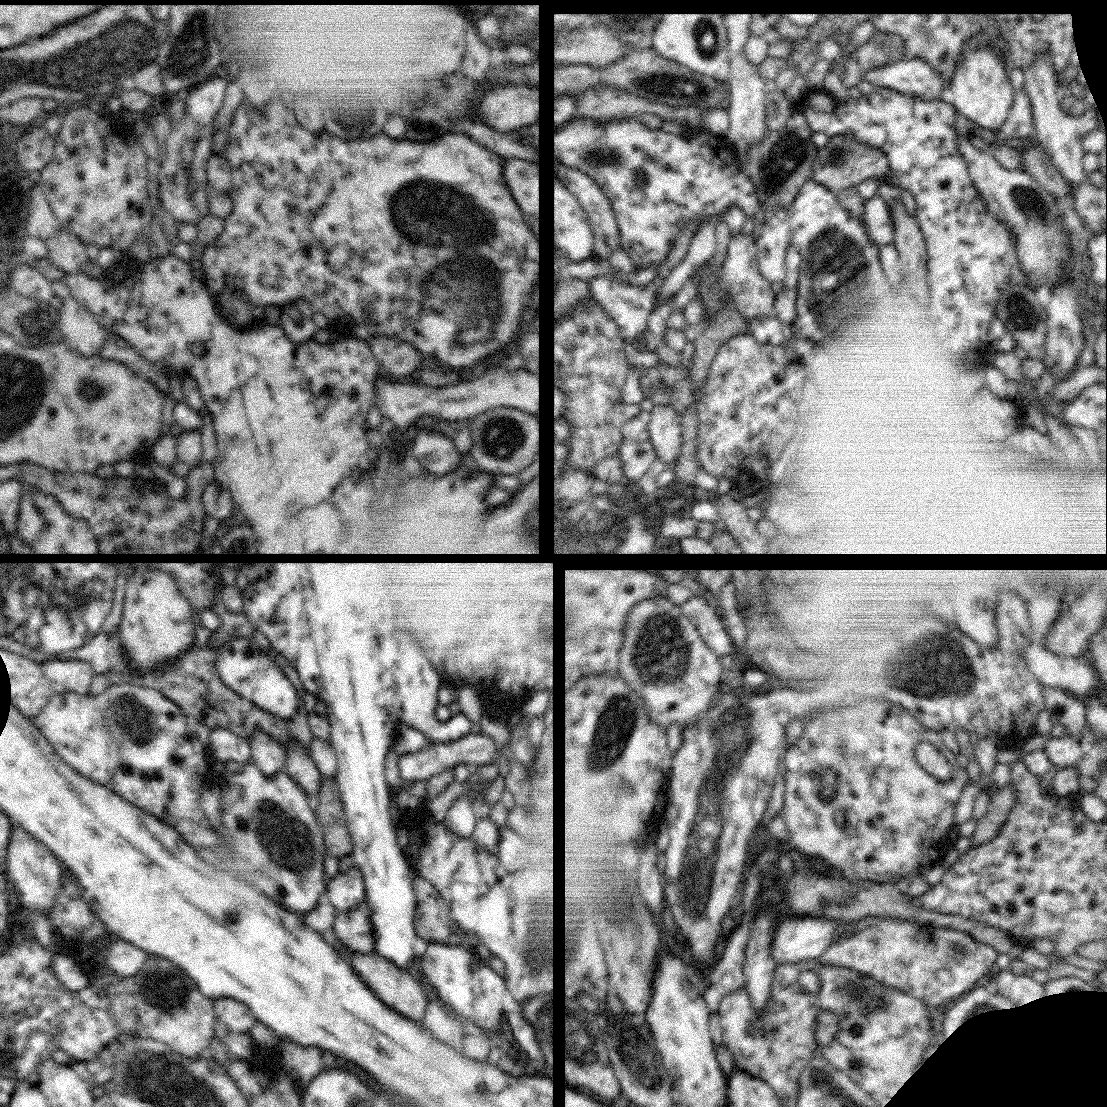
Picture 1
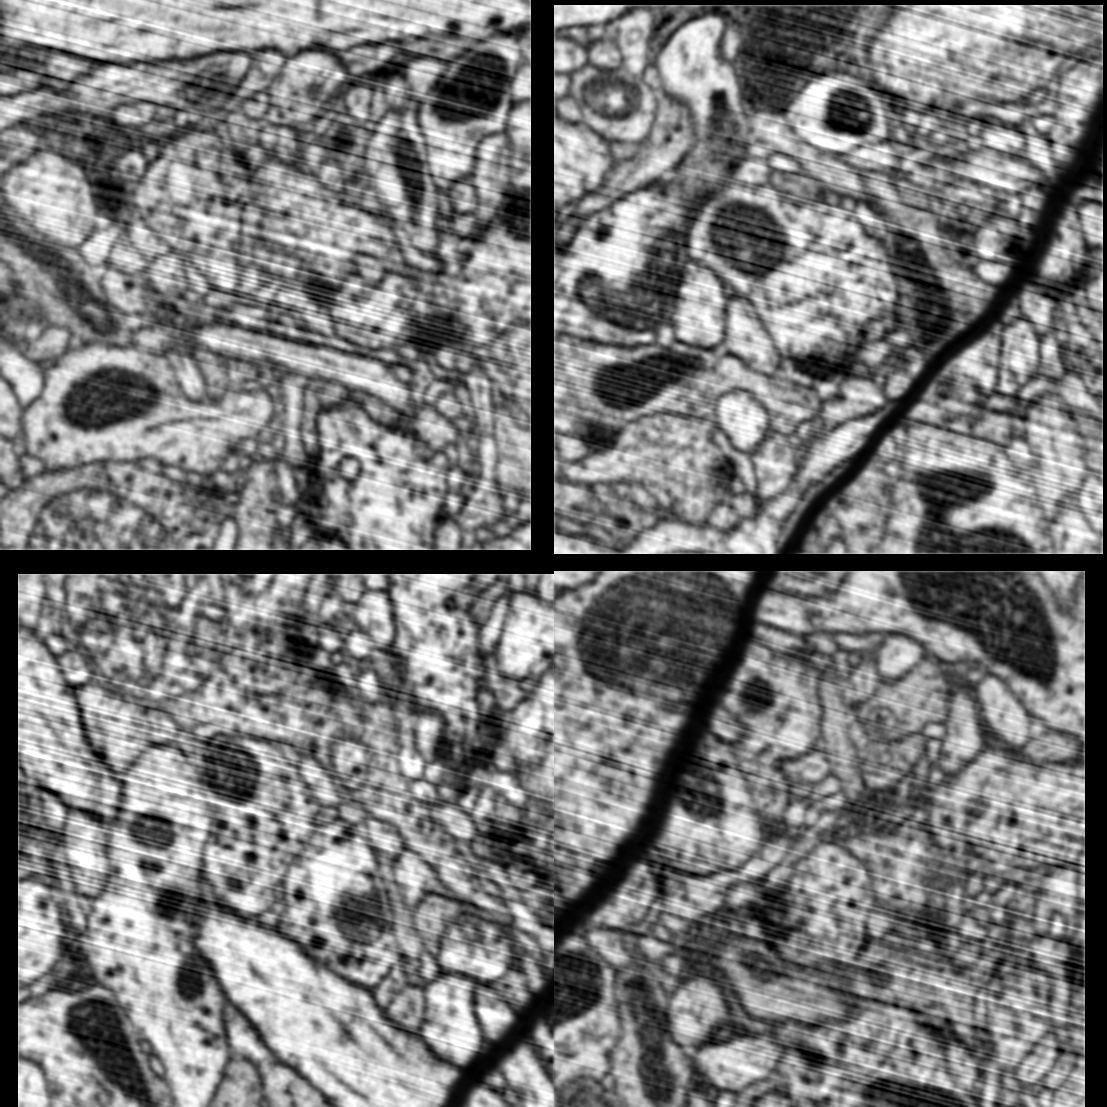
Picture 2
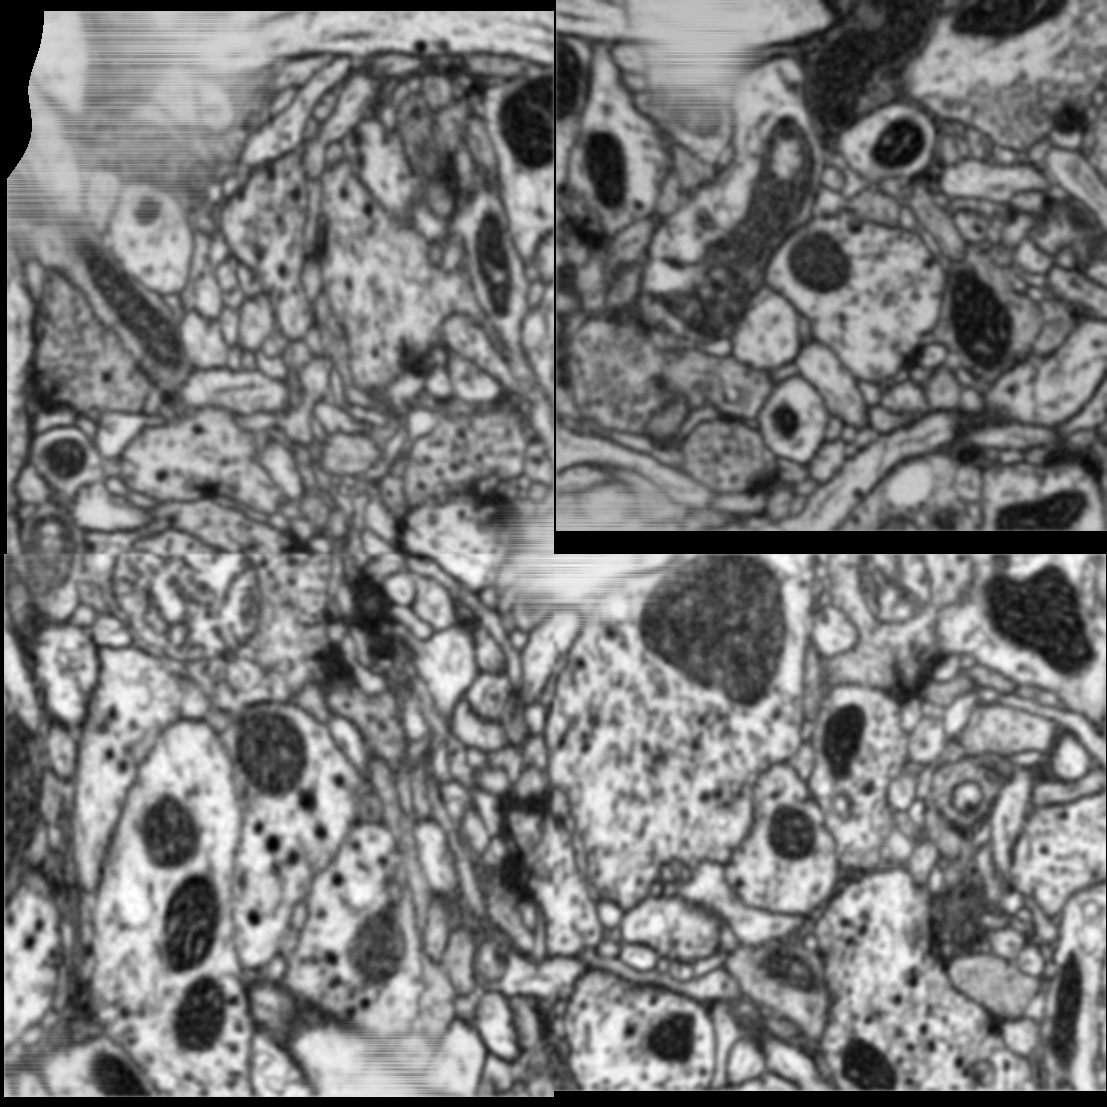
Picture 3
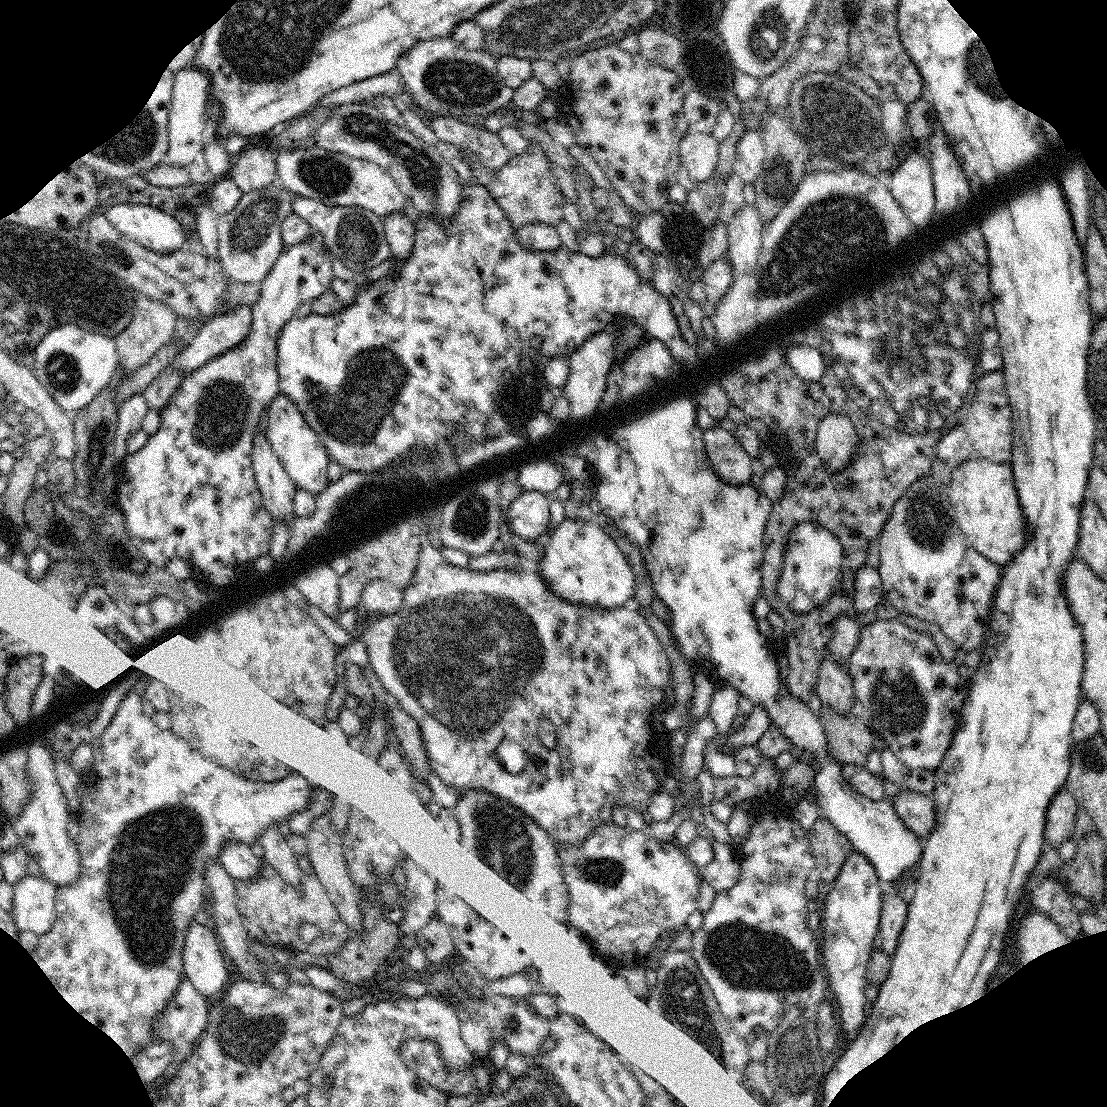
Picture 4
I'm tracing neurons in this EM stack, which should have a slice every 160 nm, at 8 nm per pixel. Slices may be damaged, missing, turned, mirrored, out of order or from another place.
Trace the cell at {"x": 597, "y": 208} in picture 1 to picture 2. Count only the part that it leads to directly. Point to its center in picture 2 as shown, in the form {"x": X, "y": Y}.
{"x": 747, "y": 340}

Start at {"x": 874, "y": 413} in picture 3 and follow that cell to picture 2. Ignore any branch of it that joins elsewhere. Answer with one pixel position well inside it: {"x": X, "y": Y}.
{"x": 583, "y": 399}

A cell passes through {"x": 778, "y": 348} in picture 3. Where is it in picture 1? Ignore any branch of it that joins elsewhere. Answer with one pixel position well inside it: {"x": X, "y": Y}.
{"x": 566, "y": 227}

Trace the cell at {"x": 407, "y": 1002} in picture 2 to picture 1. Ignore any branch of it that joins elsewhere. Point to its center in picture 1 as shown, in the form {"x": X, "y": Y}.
{"x": 353, "y": 929}

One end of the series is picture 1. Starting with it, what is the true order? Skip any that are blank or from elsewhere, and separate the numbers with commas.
1, 4, 2, 3

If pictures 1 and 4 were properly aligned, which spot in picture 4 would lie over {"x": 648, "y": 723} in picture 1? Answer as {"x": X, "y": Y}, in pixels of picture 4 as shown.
{"x": 552, "y": 883}

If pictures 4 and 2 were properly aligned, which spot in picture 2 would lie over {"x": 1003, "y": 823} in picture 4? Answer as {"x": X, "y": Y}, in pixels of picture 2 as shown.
{"x": 344, "y": 1052}

